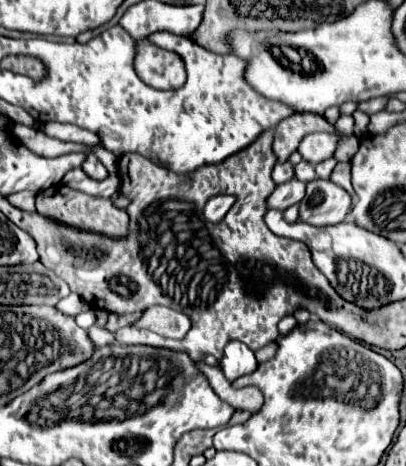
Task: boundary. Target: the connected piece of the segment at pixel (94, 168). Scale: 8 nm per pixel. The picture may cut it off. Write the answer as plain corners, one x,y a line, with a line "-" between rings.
87,155
87,161
83,165
83,171
89,173
91,179
97,179
97,181
103,181
107,177
107,169
101,165
101,161
93,155

